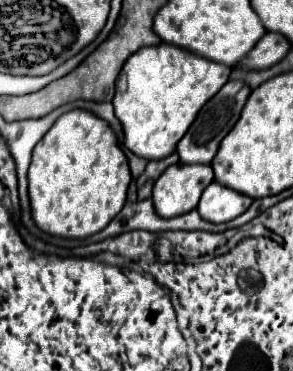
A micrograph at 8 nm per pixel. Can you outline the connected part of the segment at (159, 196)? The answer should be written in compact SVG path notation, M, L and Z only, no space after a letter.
M209 164L169 166L153 186L153 206L157 216L173 218L197 208L201 192L213 182Z

